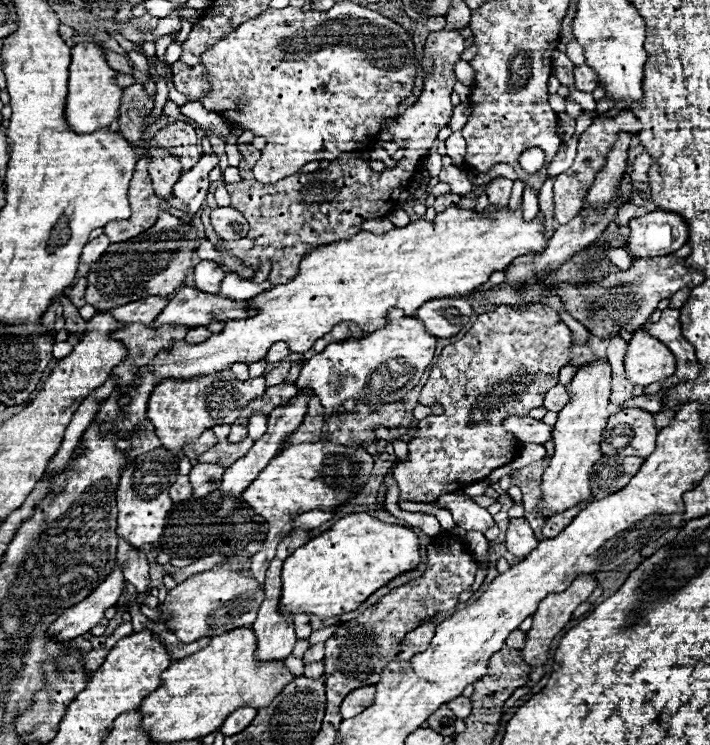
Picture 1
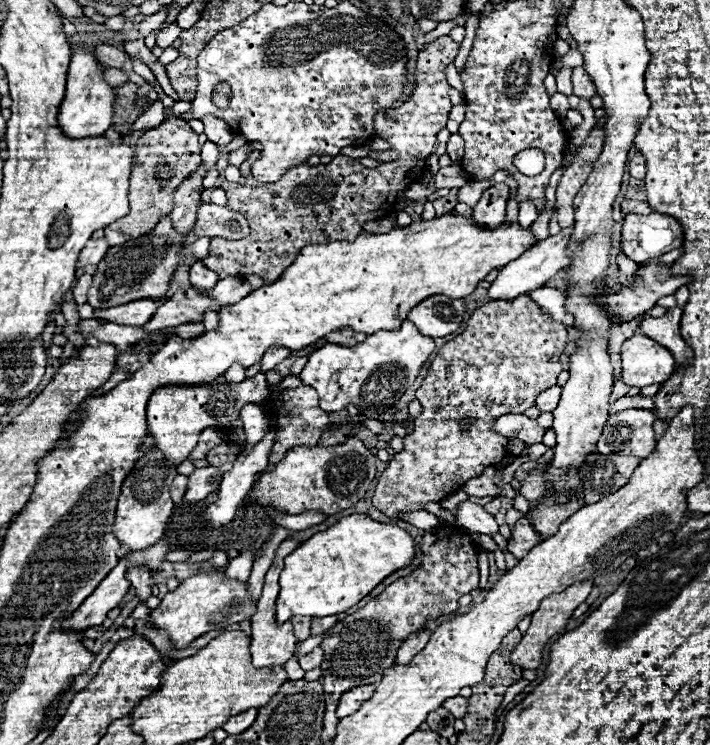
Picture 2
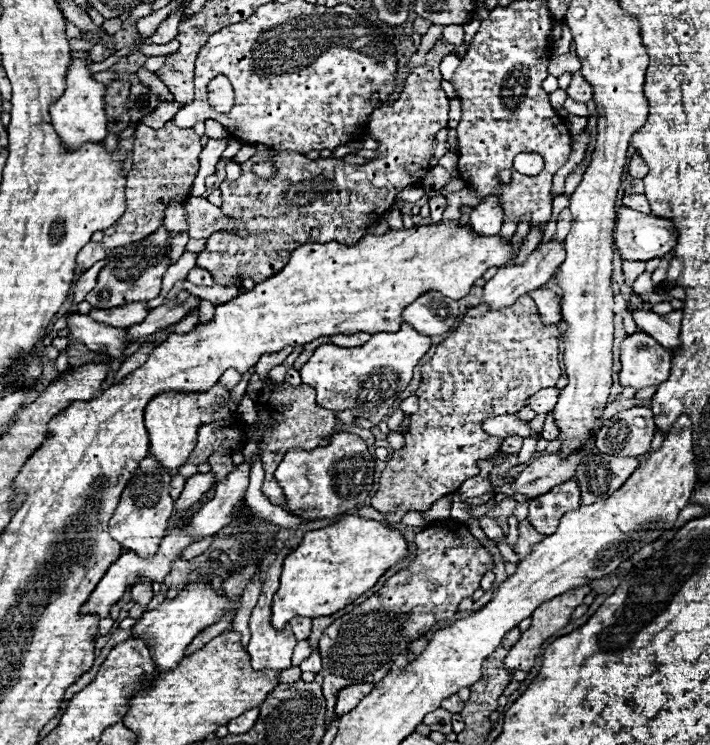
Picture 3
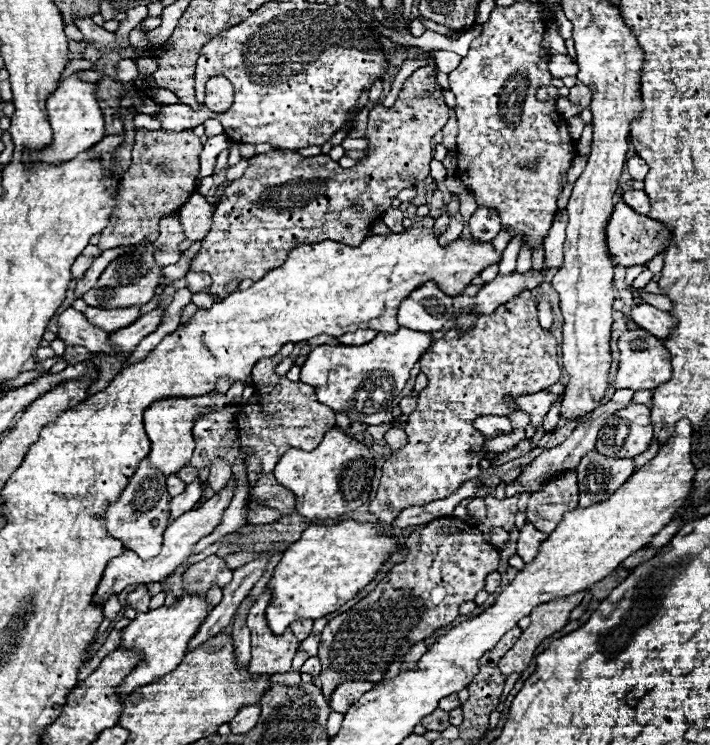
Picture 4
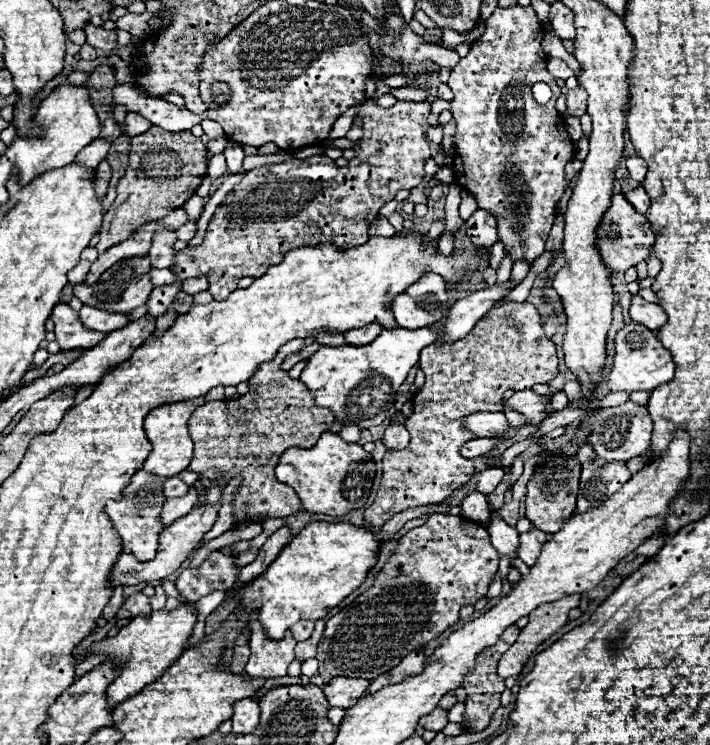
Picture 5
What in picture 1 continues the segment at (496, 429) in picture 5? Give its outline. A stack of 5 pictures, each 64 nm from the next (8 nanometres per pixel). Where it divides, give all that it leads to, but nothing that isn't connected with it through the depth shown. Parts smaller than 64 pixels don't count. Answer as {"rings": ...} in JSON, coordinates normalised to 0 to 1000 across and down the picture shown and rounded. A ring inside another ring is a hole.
{"rings":[[[718,558],[713,566],[710,566],[710,574],[724,580],[727,588],[732,593],[755,593],[755,596],[766,596],[766,593],[775,593],[777,591],[777,572],[769,572],[766,566],[761,564],[752,564],[752,561],[730,561],[730,558]]]}

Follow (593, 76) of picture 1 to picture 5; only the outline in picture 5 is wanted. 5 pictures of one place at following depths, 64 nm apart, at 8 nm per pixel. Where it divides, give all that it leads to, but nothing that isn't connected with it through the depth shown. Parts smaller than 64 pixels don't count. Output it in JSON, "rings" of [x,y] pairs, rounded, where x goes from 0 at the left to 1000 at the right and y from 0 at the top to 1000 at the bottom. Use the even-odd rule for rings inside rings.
{"rings":[[[820,115],[803,121],[803,123],[797,126],[797,140],[800,140],[803,156],[817,158],[817,156],[825,150],[825,140],[828,140],[828,126],[825,126],[825,121],[823,121]]]}

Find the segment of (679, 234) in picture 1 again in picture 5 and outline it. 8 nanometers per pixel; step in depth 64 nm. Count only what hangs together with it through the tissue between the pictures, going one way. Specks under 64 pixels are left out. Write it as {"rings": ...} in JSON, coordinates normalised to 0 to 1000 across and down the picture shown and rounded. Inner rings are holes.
{"rings":[[[865,260],[859,279],[854,282],[848,301],[842,303],[842,336],[848,338],[848,349],[862,365],[882,365],[890,357],[899,357],[904,349],[915,344],[915,333],[924,325],[924,311],[910,290],[899,287],[890,274],[876,260]]]}

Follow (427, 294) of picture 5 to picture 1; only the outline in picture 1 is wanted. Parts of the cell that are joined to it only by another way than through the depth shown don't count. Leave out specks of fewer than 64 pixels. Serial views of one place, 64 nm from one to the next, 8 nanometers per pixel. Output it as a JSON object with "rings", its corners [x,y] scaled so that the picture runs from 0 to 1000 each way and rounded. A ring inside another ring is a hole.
{"rings":[[[614,400],[592,411],[583,421],[614,454],[642,451],[654,440],[659,424],[665,424],[665,411],[654,400]]]}

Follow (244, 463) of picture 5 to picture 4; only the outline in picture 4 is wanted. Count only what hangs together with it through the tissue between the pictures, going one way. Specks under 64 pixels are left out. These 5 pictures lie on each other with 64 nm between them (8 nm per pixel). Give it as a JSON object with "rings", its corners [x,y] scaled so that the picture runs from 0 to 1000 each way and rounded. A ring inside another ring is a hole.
{"rings":[[[403,462],[389,478],[363,483],[363,489],[355,497],[358,532],[352,534],[352,542],[321,545],[313,553],[299,553],[273,566],[276,604],[268,617],[268,626],[282,631],[282,628],[296,628],[299,615],[313,615],[330,623],[332,617],[344,617],[349,607],[358,607],[369,617],[369,636],[355,658],[355,668],[366,671],[377,682],[386,682],[397,690],[411,690],[417,682],[411,660],[386,644],[383,636],[386,626],[408,601],[423,601],[423,604],[445,601],[454,593],[454,585],[473,569],[470,553],[448,542],[442,521],[425,513],[408,513],[406,507],[394,507],[386,502],[386,494],[403,478],[408,478],[411,467],[414,462]]]}

